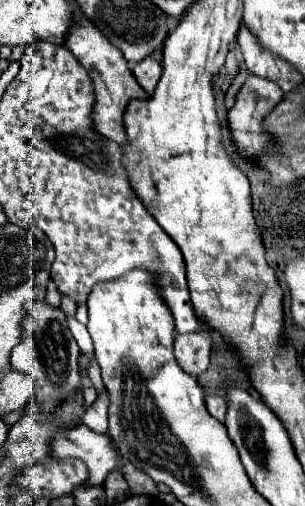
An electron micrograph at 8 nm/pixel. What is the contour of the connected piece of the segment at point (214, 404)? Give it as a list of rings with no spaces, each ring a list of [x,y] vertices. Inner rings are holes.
[[[206,397],[206,407],[212,417],[216,417],[218,421],[224,421],[228,411],[228,401],[224,397]]]

